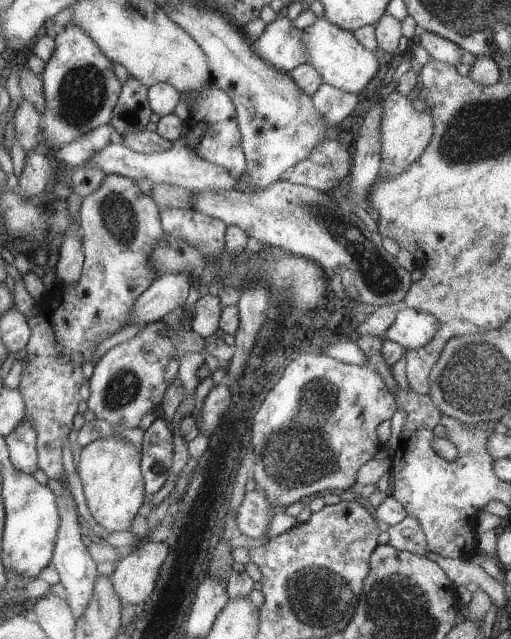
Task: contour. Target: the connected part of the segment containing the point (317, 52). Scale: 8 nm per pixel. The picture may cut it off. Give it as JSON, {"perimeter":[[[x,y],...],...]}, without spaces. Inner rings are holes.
{"perimeter":[[[319,17],[311,26],[302,31],[309,59],[307,63],[316,69],[324,83],[347,92],[360,91],[378,71],[378,62],[376,62],[374,52],[362,47],[351,31],[341,30],[324,17]]]}

